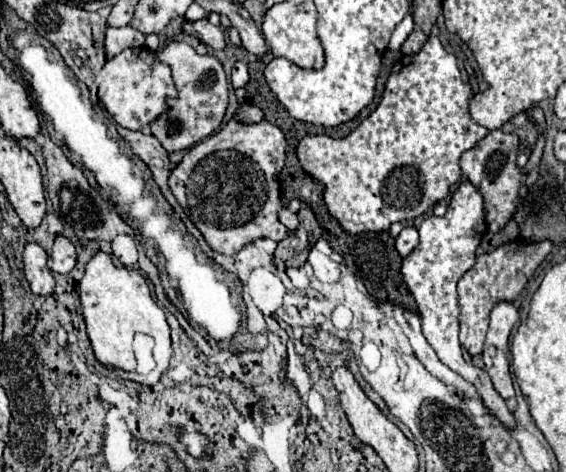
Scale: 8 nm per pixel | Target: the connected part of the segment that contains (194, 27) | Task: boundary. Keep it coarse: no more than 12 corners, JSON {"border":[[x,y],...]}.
{"border":[[185,18],[185,34],[215,48],[225,48],[223,30],[207,18]]}

